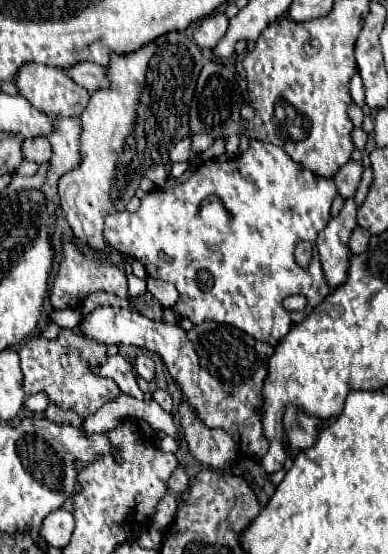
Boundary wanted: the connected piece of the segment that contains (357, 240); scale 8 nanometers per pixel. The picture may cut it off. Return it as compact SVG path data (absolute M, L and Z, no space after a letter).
M356 228L352 232L352 238L350 238L350 250L352 254L362 254L362 250L366 250L366 246L369 246L370 234L364 230L364 228Z

